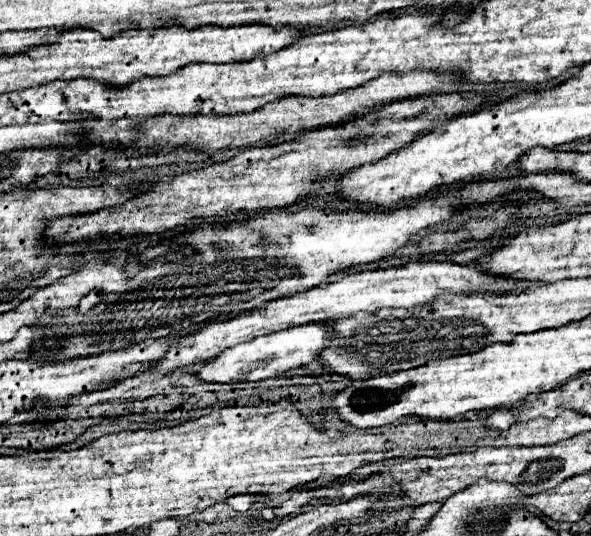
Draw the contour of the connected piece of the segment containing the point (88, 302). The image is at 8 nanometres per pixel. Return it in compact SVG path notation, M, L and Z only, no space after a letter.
M91 291L87 297L83 297L81 299L81 303L79 303L79 307L77 307L77 311L81 313L81 315L85 315L89 309L93 309L97 303L101 303L105 299L105 295L103 293L97 293L97 291Z

